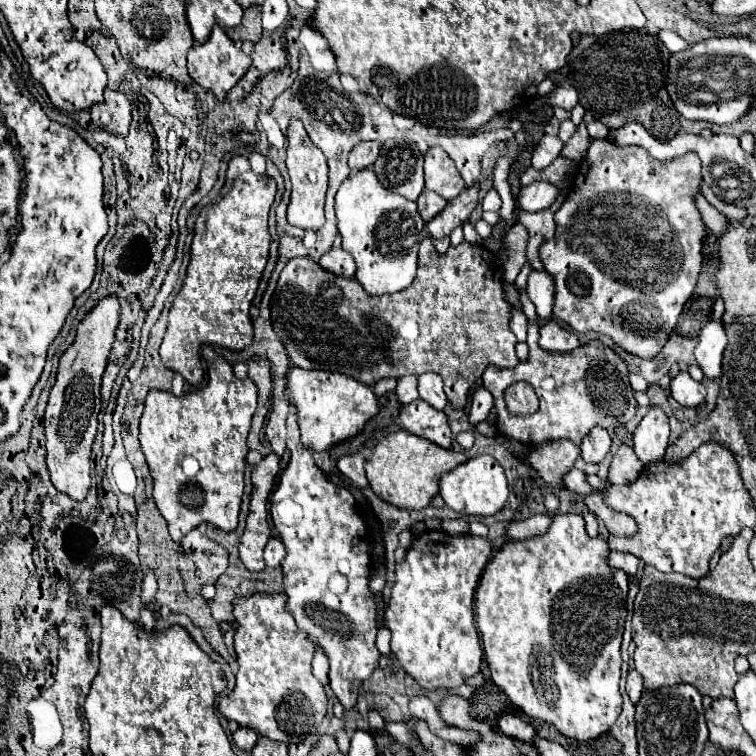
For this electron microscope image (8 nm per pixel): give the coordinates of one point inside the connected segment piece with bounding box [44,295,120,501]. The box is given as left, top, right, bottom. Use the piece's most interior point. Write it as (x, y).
(71, 418)

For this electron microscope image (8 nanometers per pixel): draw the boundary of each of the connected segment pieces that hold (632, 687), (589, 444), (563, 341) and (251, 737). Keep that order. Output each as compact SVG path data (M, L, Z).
M630 669L630 671L628 671L628 679L626 679L626 693L628 693L628 697L632 699L632 703L634 703L634 705L638 703L640 695L642 695L642 679L640 679L640 675L638 675L634 669Z
M594 427L582 441L580 457L586 463L602 463L602 459L610 453L610 447L612 447L612 439L608 431L602 427Z
M554 319L548 323L540 325L540 347L546 351L558 351L558 353L568 353L580 345L576 333L562 329Z
M240 727L232 737L234 737L234 743L244 751L250 751L254 747L254 743L258 741L258 733L248 727Z

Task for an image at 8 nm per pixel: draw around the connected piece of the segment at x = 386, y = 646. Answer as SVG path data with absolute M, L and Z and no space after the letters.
M381 626L378 630L375 645L377 649L380 651L382 656L388 656L391 653L390 650L390 640L391 640L391 633L385 627Z

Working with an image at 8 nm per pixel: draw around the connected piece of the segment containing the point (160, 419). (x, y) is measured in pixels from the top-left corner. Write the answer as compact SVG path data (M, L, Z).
M204 347L202 357L208 365L206 387L182 397L154 389L148 393L144 401L146 407L140 417L140 445L154 479L154 501L162 517L168 521L168 529L174 541L182 541L182 537L200 523L212 523L224 531L236 529L244 491L244 465L248 453L246 437L258 401L254 381L238 379L232 373L232 365L212 347Z

